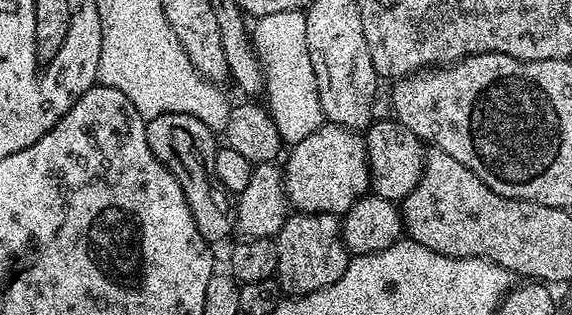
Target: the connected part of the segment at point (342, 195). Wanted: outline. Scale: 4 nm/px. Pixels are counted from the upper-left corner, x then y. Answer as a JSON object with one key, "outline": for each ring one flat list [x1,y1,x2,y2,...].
{"outline":[[323,124,306,140,293,145,287,154,288,163,283,163,282,173,288,205,293,211,342,216,359,198,369,193,366,148,363,137,355,130]]}

